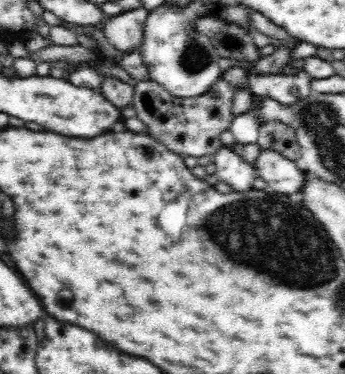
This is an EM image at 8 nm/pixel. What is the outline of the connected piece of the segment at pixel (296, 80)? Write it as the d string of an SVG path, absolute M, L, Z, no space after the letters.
M305 69L297 75L273 75L273 77L253 77L249 75L249 91L259 97L271 97L283 107L295 105L299 99L313 95L311 79Z

